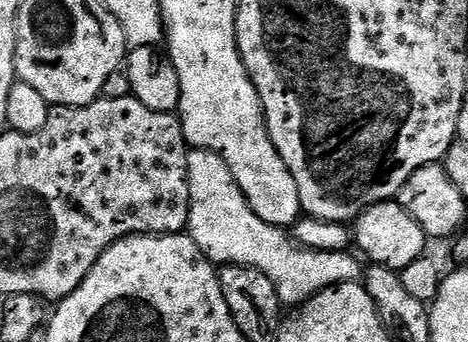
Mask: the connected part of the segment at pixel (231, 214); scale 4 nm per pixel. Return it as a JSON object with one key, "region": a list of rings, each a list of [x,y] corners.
{"region":[[[206,149],[189,150],[188,187],[188,236],[201,247],[206,258],[213,261],[215,266],[247,265],[264,271],[264,275],[272,279],[283,306],[301,306],[330,285],[339,285],[341,281],[363,276],[364,265],[357,256],[350,257],[349,252],[329,253],[303,248],[285,228],[264,223],[264,219],[252,211],[232,171],[228,171],[228,163],[218,153],[210,153]]]}

